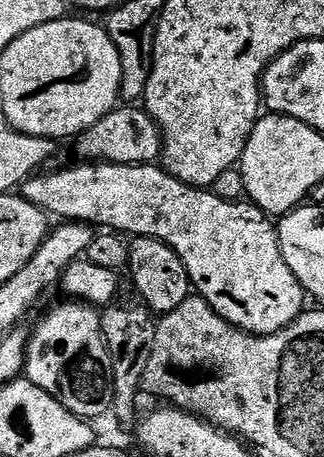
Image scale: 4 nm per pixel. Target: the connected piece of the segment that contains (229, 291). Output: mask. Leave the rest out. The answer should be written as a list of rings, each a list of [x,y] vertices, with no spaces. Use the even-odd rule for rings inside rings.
[[[78,162],[75,168],[62,168],[59,172],[50,172],[47,176],[43,174],[35,174],[21,185],[20,195],[32,202],[37,208],[41,208],[43,212],[51,217],[57,218],[62,222],[77,222],[79,224],[88,224],[97,226],[102,230],[109,230],[111,233],[125,234],[127,237],[143,236],[144,238],[156,238],[160,242],[164,242],[172,250],[176,250],[176,254],[180,258],[180,262],[184,262],[184,266],[188,270],[188,278],[192,285],[193,291],[201,296],[203,300],[208,302],[208,306],[212,306],[212,310],[216,310],[216,314],[220,314],[220,318],[224,318],[232,326],[236,326],[240,330],[250,332],[254,336],[271,336],[280,330],[284,330],[298,316],[302,315],[307,307],[308,297],[303,292],[302,287],[298,285],[296,274],[292,274],[292,270],[288,270],[288,262],[284,262],[284,254],[280,250],[280,242],[278,241],[278,229],[275,221],[267,216],[265,212],[261,212],[255,204],[239,201],[225,201],[213,192],[205,188],[194,188],[190,184],[180,182],[171,172],[166,171],[161,166],[154,164],[107,164],[105,162]]]

